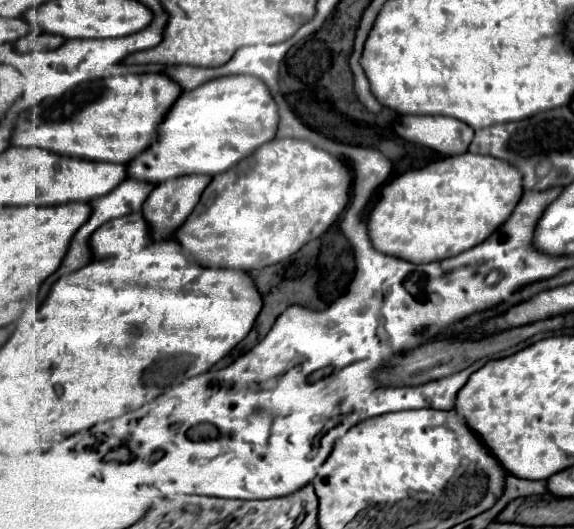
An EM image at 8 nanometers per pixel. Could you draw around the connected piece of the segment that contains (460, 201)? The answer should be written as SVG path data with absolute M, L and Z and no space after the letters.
M471 152L435 160L419 170L407 170L383 186L381 200L369 212L371 246L413 264L451 258L491 236L507 220L521 192L519 172L511 164Z

